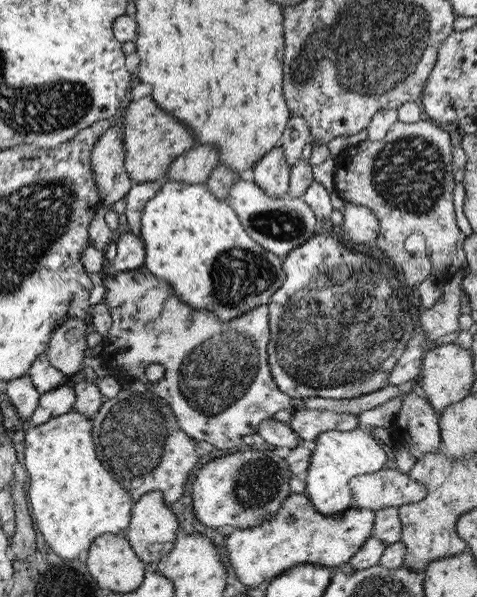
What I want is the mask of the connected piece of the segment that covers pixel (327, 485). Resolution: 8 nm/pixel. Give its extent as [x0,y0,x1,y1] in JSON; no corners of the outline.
[303,397,402,516]

